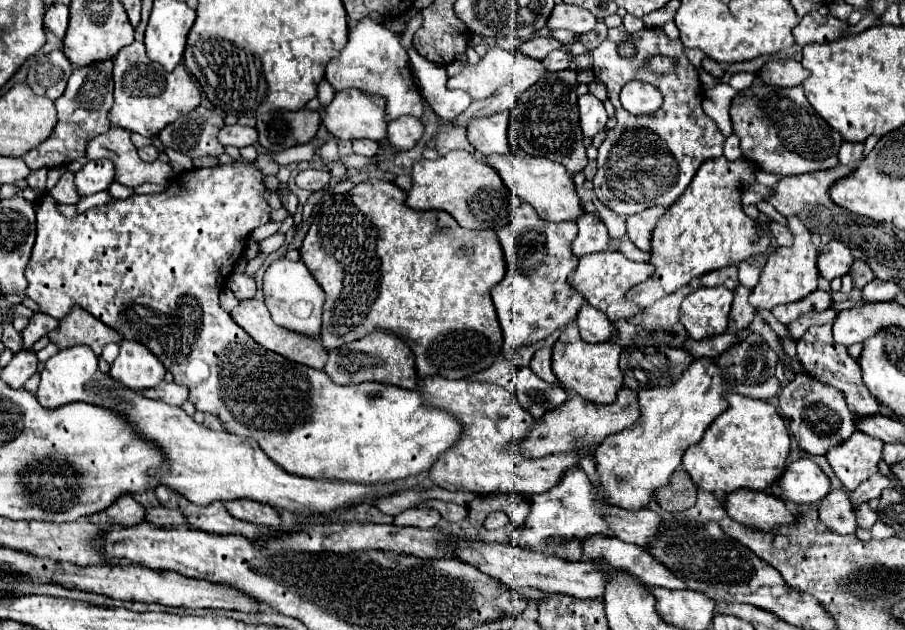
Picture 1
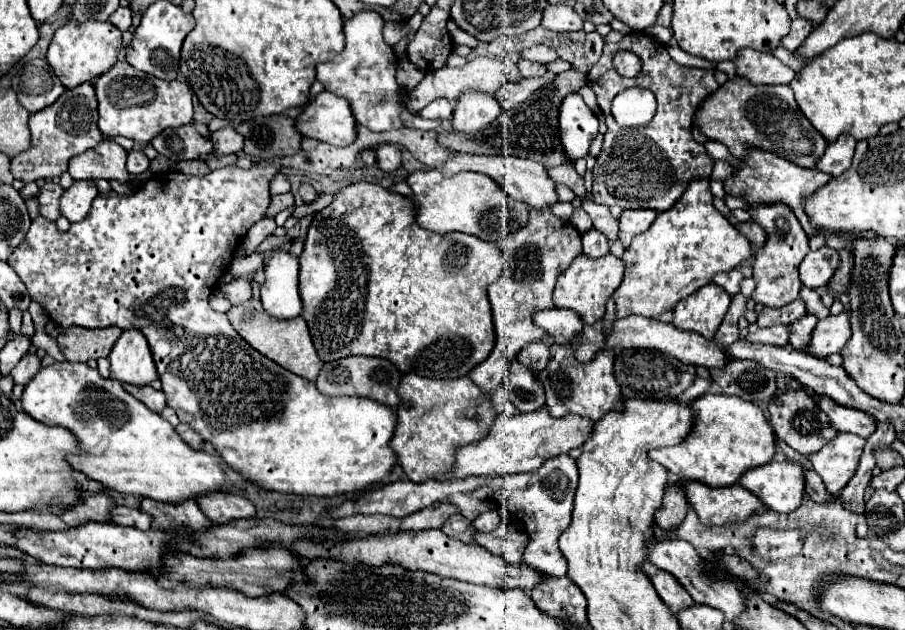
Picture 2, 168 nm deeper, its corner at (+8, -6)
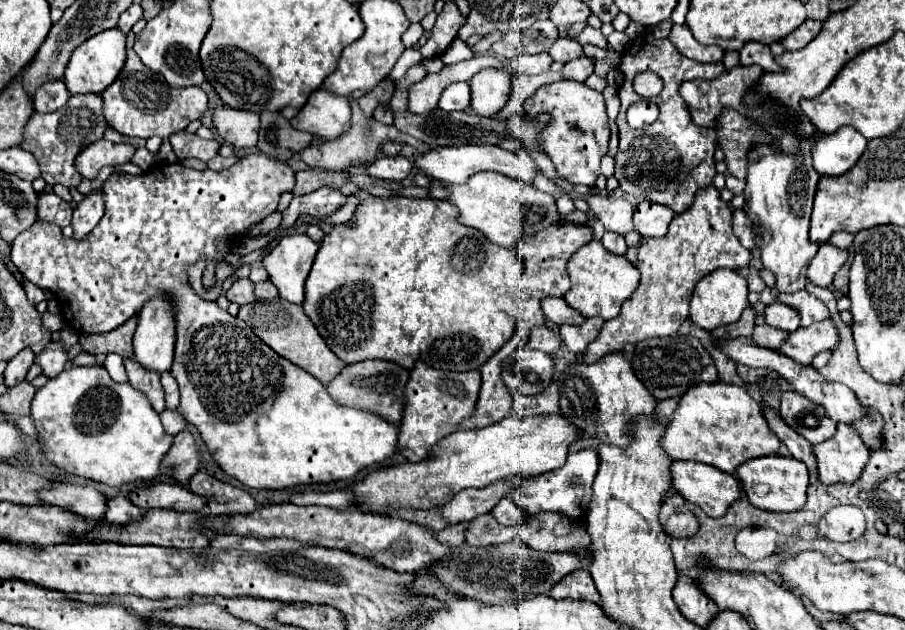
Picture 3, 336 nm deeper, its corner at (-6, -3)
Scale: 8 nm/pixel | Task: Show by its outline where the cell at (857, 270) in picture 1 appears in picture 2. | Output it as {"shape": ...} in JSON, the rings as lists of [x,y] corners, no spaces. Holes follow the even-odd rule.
{"shape":[[[848,249],[840,251],[840,267],[834,273],[834,279],[830,279],[828,289],[832,293],[846,293],[850,287],[850,273],[852,273],[852,257]]]}

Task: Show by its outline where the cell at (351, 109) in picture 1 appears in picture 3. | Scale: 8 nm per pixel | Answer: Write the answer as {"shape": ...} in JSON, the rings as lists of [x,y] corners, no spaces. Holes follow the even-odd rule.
{"shape":[[[318,88],[312,92],[300,114],[290,120],[290,124],[296,130],[304,130],[322,138],[340,138],[346,134],[350,116],[352,108],[348,98]]]}

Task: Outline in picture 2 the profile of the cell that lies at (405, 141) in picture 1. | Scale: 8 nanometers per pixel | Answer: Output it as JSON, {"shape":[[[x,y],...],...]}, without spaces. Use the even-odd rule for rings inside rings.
{"shape":[[[380,145],[376,149],[376,157],[378,157],[378,167],[384,171],[384,173],[394,173],[398,167],[400,167],[400,161],[402,161],[402,153],[396,145]]]}

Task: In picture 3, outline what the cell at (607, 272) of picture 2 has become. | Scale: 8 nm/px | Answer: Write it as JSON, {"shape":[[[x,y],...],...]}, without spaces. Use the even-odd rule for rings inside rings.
{"shape":[[[600,240],[588,242],[584,248],[580,248],[572,256],[572,262],[568,262],[568,274],[572,280],[572,288],[566,292],[564,300],[572,308],[580,310],[584,318],[600,316],[604,320],[612,320],[618,316],[622,302],[632,296],[632,292],[636,290],[638,280],[640,280],[638,268],[632,266],[626,256],[610,254],[600,244]]]}

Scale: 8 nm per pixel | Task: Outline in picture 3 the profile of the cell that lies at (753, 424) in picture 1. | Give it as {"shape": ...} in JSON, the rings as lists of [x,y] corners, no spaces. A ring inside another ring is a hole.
{"shape":[[[716,382],[698,384],[680,398],[678,410],[662,438],[662,448],[672,460],[704,462],[726,474],[734,474],[740,464],[752,458],[778,454],[780,438],[768,426],[760,404],[754,402],[744,388]]]}

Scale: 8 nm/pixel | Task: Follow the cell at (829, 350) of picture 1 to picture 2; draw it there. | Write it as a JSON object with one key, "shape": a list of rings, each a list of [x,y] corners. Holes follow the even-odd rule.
{"shape":[[[804,315],[798,319],[798,323],[790,325],[790,345],[796,347],[798,351],[806,351],[806,345],[810,343],[810,335],[814,331],[814,325],[818,319],[814,315]]]}

